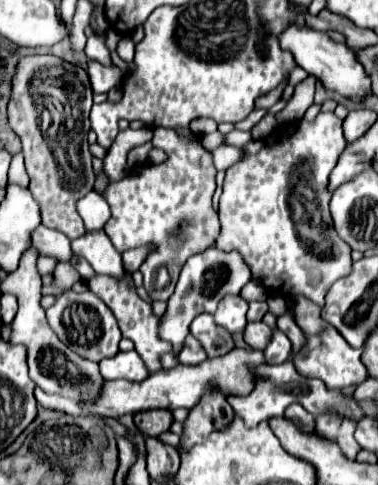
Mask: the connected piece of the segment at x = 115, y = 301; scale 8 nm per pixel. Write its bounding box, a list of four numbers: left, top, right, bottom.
[88,276,172,372]

